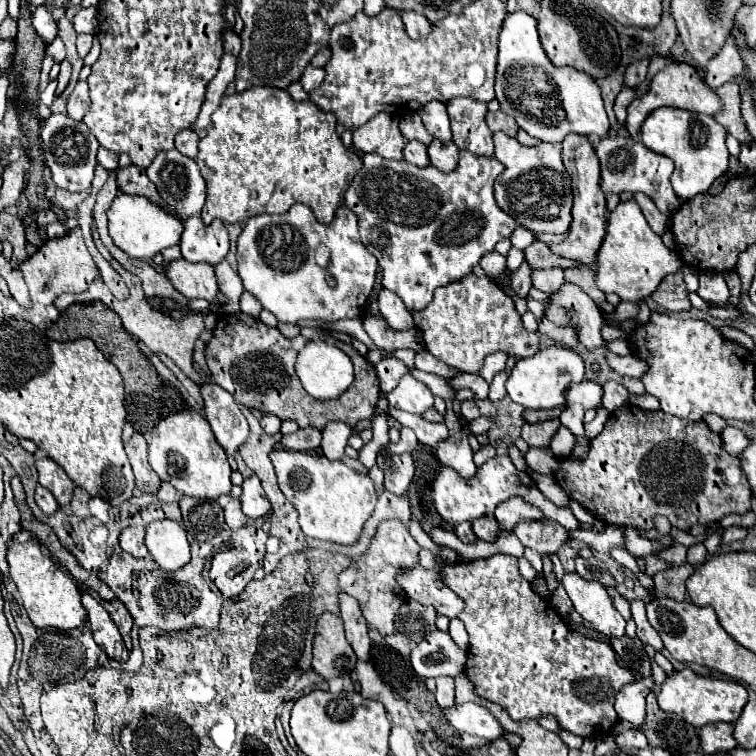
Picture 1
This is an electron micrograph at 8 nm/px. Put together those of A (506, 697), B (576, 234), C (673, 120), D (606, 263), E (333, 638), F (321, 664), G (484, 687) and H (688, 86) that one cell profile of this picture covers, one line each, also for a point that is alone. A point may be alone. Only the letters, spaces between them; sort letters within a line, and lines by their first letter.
A G
B
C
D
E F
H

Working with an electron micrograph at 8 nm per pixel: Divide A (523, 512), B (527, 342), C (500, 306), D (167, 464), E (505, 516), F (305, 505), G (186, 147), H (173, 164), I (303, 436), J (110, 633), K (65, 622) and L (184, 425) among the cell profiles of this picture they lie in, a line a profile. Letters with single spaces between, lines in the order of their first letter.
A E
B C
D L
F
G
H
I
J
K

